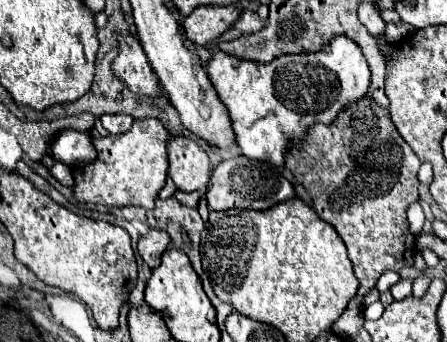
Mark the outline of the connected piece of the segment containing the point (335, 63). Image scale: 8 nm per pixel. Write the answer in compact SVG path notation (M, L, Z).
M346 36L332 38L330 44L318 52L284 54L268 64L240 60L232 54L216 50L206 66L206 72L216 92L220 94L220 100L226 104L232 116L232 128L242 154L254 160L270 162L278 168L284 168L284 150L288 150L288 142L292 142L292 138L304 138L304 130L308 130L308 126L316 122L334 122L336 114L340 114L340 110L344 110L348 102L356 102L356 98L366 98L370 86L368 62L360 46Z

